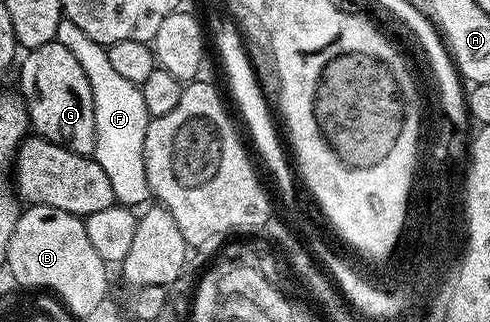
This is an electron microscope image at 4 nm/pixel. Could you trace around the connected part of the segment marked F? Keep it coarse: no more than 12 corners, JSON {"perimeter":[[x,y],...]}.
{"perimeter":[[66,20],[57,41],[89,80],[93,157],[116,203],[152,197],[143,155],[149,115],[107,47]]}

